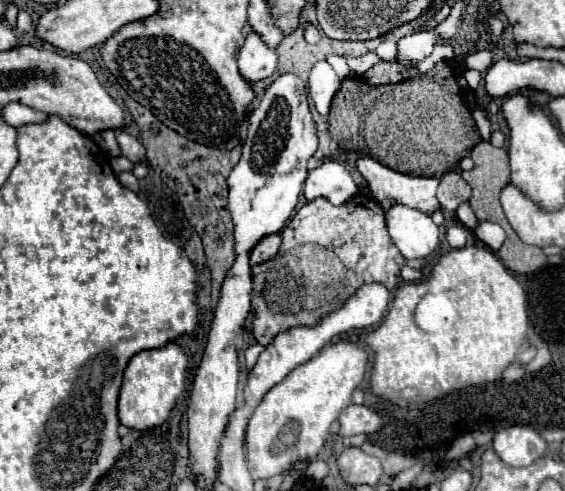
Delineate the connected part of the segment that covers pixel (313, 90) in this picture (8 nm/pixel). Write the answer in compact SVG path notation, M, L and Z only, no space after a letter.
M320 61L312 67L308 81L308 95L322 117L328 117L332 97L340 89L340 81L342 79L334 73L334 69L326 61Z

